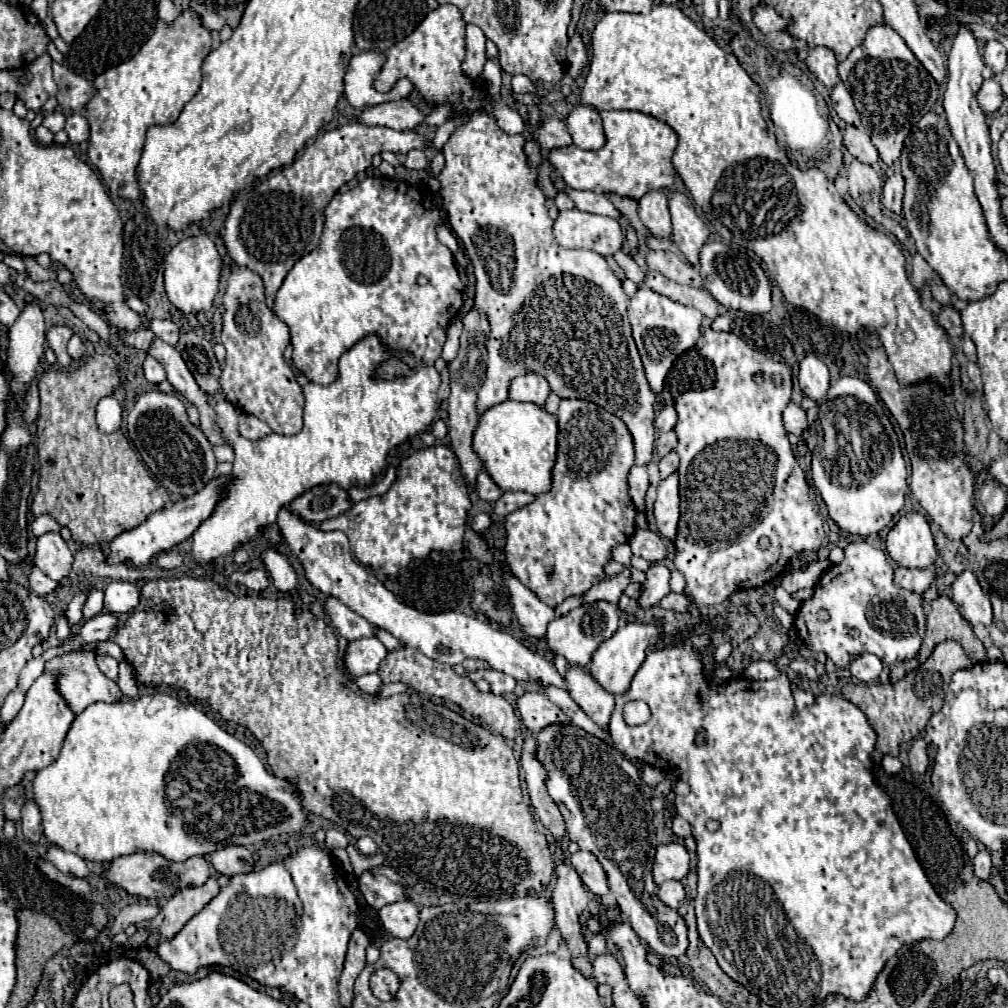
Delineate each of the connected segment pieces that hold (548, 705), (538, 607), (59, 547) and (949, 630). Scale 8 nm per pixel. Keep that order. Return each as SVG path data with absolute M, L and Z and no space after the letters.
M528 691L518 697L516 711L520 713L524 725L534 733L546 729L548 725L572 723L570 717L558 705L552 705L552 701L548 701L548 697L544 697L540 691Z
M502 567L504 571L504 581L510 589L510 601L514 605L514 615L524 629L526 635L534 639L542 639L546 635L548 623L556 617L554 609L544 605L536 593L532 593L528 587L524 587L510 571L508 567Z
M46 533L38 537L36 543L36 555L34 565L54 581L62 581L72 569L74 555L70 553L66 541L60 537L60 533Z
M940 595L930 603L926 621L928 629L924 635L924 645L918 653L920 663L924 663L930 657L932 649L946 639L958 641L974 663L982 663L986 659L986 649L982 641L974 635L970 623L958 613L956 603L948 595Z

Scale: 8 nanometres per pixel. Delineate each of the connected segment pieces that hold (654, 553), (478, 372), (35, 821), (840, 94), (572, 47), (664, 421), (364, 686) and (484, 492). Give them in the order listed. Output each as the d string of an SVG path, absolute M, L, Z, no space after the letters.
M640 529L634 533L634 537L630 539L630 547L632 547L632 553L636 557L642 557L650 563L658 563L666 557L666 547L664 547L664 541L658 533L654 531L646 531L646 529Z
M470 311L468 315L462 317L464 331L460 335L460 351L458 357L448 363L450 371L450 397L448 397L448 415L450 415L450 439L452 439L452 449L460 461L460 471L468 487L476 489L476 473L482 469L482 461L476 455L472 447L474 431L478 425L478 413L476 413L476 393L484 383L484 371L486 371L486 341L488 341L488 321L478 313Z
M26 801L22 807L22 833L32 843L38 843L40 837L44 835L42 815L40 815L40 809L34 801Z
M838 83L832 91L832 105L842 121L846 121L848 125L860 127L860 117L858 117L854 103L852 103L852 95L848 93L848 89L842 83Z
M578 33L568 41L566 55L567 72L570 73L570 77L578 79L584 73L584 69L588 67L588 53L586 53L586 47L584 47L584 43L582 43Z
M666 405L660 413L658 413L658 417L656 417L656 429L658 431L672 431L674 429L674 425L676 425L676 409L674 409L674 405Z
M376 673L360 675L360 677L356 677L356 679L354 679L354 683L358 685L358 689L360 689L360 691L370 693L370 695L378 693L378 691L380 691L380 685L382 685L382 681L380 681L380 677L378 677Z
M482 469L482 471L478 473L478 495L480 495L480 499L494 503L494 501L498 501L498 499L502 497L502 493L504 493L504 491L492 481L492 477L488 475L488 471Z

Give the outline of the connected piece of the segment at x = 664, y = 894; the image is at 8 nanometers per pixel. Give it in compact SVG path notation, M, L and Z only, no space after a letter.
M664 881L660 885L658 895L660 895L660 901L664 901L672 909L678 909L686 899L686 893L684 893L684 887L680 881Z

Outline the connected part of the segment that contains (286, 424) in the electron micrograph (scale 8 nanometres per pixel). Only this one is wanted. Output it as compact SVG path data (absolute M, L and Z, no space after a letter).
M232 263L220 303L224 307L222 345L226 349L226 365L220 375L222 393L240 411L266 421L274 433L300 433L304 397L290 365L282 357L290 343L290 333L288 325L266 305L262 279L248 267Z

